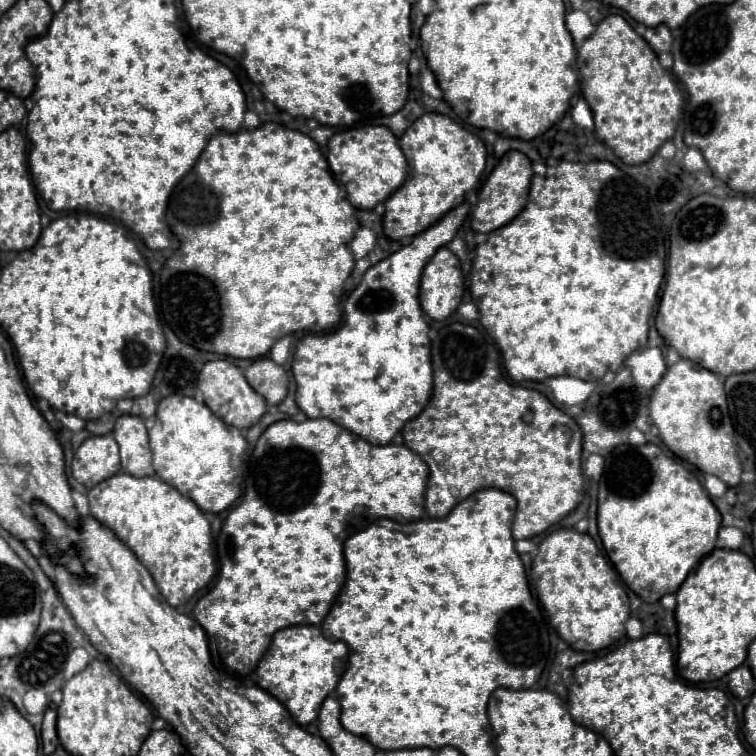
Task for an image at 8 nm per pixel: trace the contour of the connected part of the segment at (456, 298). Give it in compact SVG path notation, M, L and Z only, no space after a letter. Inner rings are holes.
M440 247L430 263L424 267L420 283L420 305L430 319L446 319L462 301L464 277L458 257Z

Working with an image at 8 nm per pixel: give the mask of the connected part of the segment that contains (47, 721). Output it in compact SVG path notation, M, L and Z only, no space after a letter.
M48 707L42 721L42 751L48 755L58 747L58 735L56 735L56 709Z

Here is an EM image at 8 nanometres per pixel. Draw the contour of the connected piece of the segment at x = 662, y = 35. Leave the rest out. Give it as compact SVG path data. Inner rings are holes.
M660 25L660 27L654 27L654 29L646 29L644 39L648 41L648 45L658 55L670 51L670 47L672 47L672 33L670 33L670 29L666 25Z

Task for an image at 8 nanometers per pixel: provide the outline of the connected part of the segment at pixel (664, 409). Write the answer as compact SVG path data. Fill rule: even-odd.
M680 359L670 365L662 381L652 391L650 417L662 443L676 457L688 461L702 473L716 475L728 487L736 487L740 483L742 465L738 459L738 445L734 443L724 385L716 373L696 365L690 359Z

